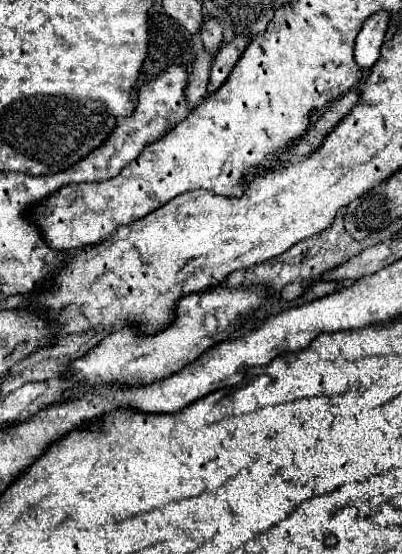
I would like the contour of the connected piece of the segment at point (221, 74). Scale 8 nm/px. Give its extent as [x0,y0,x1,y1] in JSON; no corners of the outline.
[207,36,251,94]

